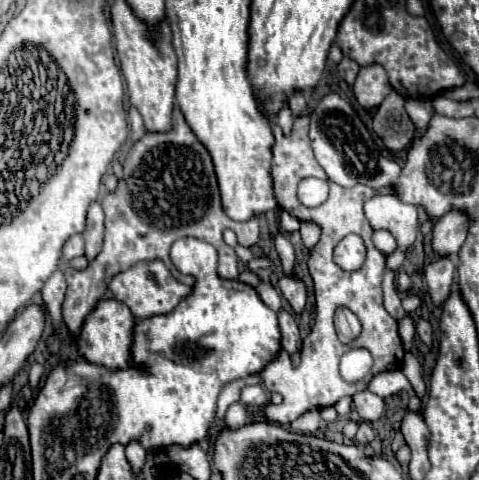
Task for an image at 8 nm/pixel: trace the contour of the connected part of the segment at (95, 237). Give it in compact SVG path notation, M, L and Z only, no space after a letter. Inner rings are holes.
M93 202L87 212L87 228L83 232L83 238L85 238L85 258L93 262L103 246L103 208L99 202Z

